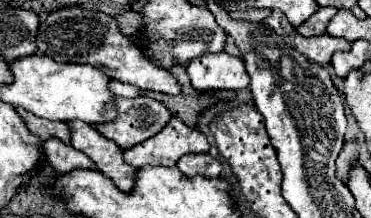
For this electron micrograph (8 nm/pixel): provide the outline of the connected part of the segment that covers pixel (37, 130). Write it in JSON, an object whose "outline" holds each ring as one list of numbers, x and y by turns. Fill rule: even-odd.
{"outline":[[16,107,16,113,24,119,28,131,30,131,32,135,40,137,40,141,46,141,46,139,50,139,50,137,58,137,58,139,62,139,64,143,70,143,70,131,68,131,66,123,36,117,36,115,32,115,30,111,26,111,26,109,22,109,22,107]]}

